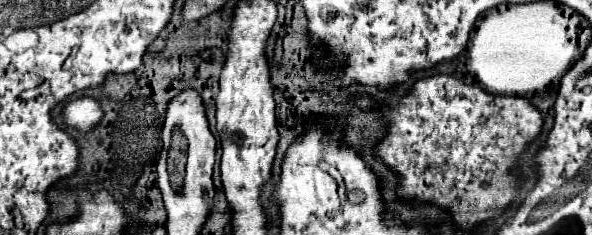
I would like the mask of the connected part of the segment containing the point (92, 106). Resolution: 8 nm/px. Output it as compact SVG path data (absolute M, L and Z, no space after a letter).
M88 95L66 103L62 109L62 121L80 133L94 131L98 123L102 121L102 117L104 117L104 111L102 111L100 101Z

